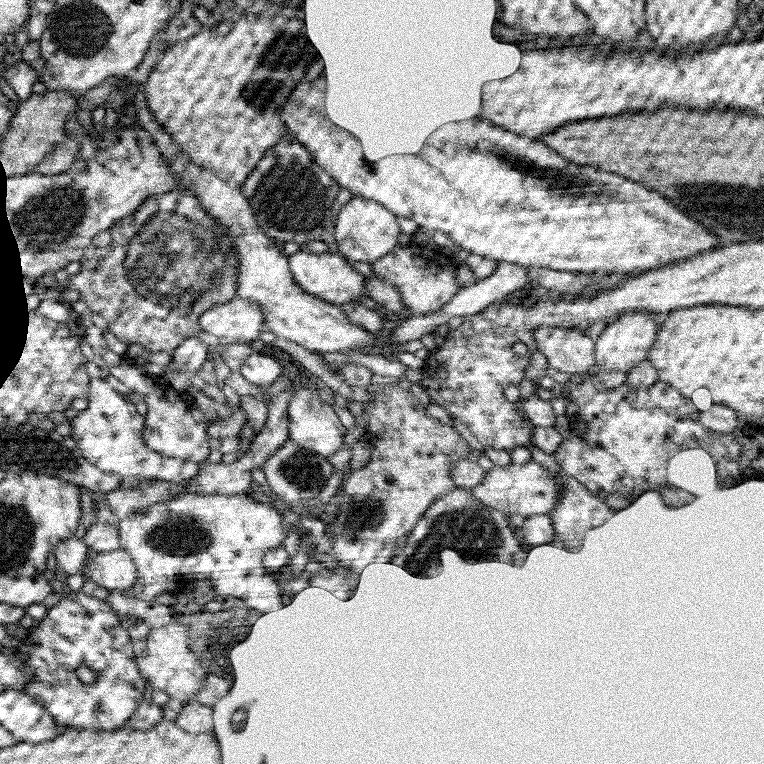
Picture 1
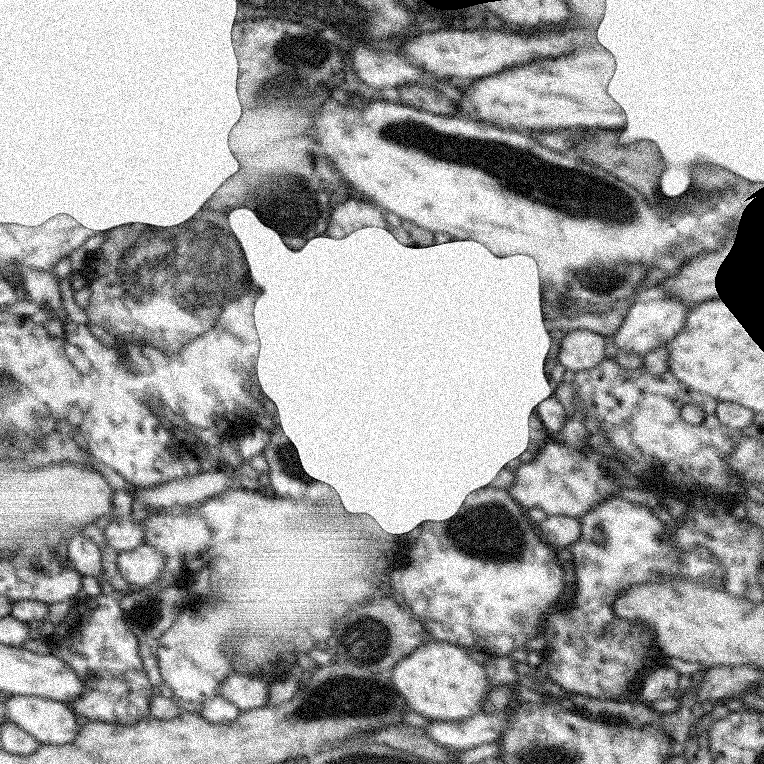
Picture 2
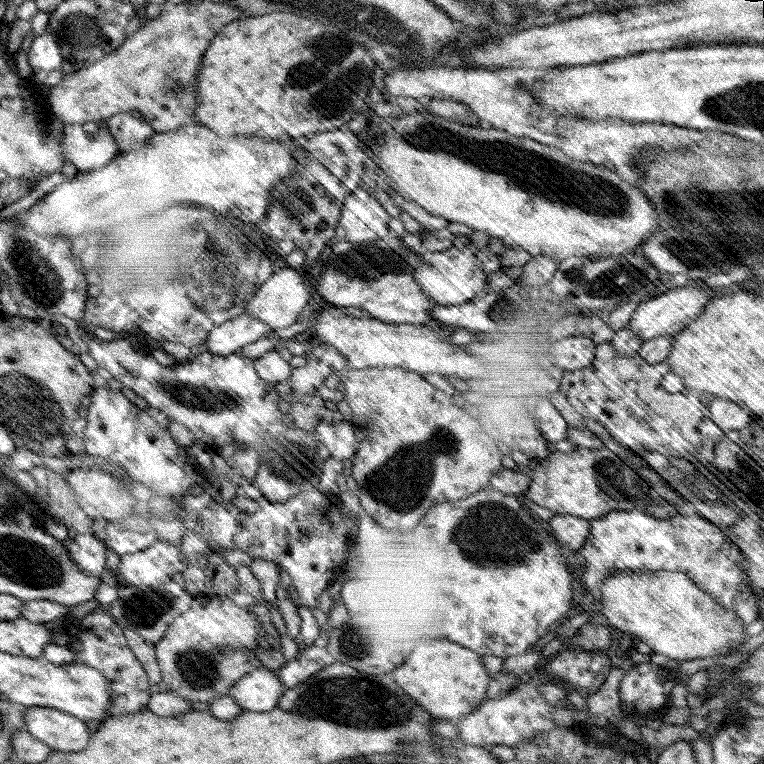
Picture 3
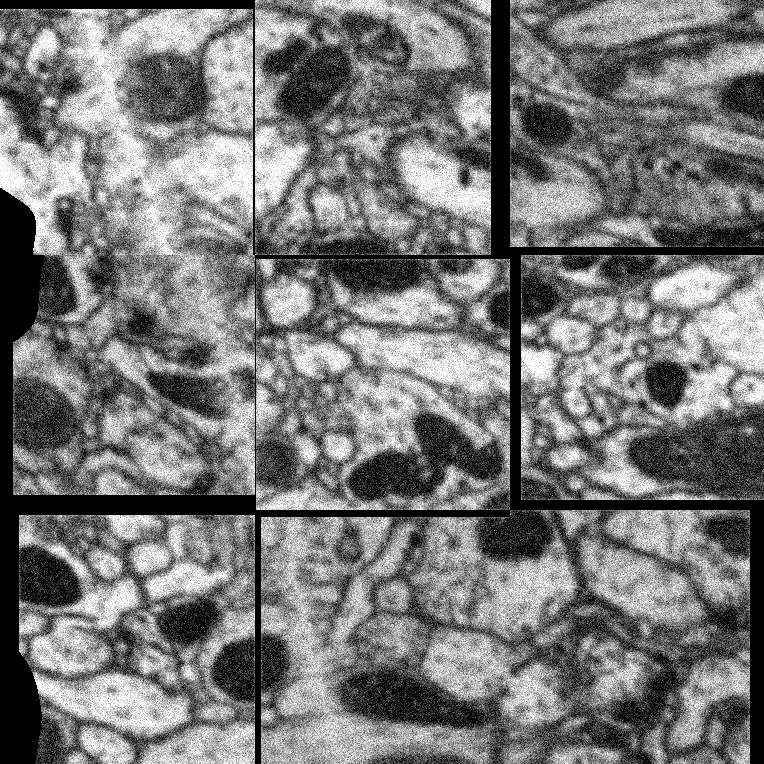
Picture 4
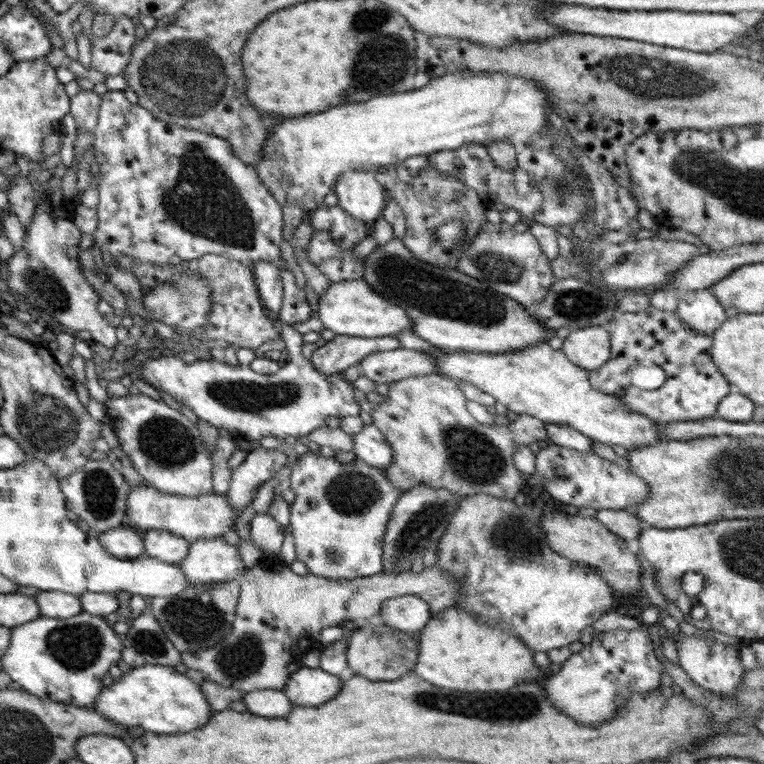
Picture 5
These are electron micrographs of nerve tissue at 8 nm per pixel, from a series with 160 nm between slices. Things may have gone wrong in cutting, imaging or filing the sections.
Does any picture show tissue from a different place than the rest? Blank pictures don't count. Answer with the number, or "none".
none

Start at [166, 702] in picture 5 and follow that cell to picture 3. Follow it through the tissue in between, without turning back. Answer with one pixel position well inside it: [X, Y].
[35, 682]

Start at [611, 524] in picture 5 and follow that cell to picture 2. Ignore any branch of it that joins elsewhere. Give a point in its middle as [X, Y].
[563, 531]

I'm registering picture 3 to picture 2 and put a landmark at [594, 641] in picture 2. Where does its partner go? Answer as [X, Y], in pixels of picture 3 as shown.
[586, 643]

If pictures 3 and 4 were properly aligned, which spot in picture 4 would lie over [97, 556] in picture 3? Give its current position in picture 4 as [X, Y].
[107, 575]

